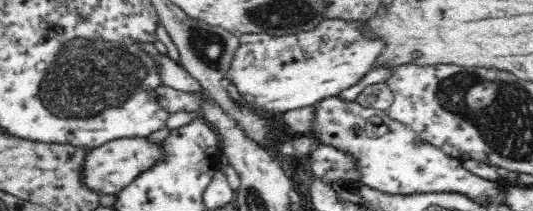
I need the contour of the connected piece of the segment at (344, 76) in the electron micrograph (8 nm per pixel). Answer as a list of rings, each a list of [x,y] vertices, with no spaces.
[[[323,19],[313,30],[287,36],[238,35],[239,46],[224,80],[232,83],[246,106],[265,116],[312,107],[361,81],[373,69],[383,41],[364,37],[354,20]]]

